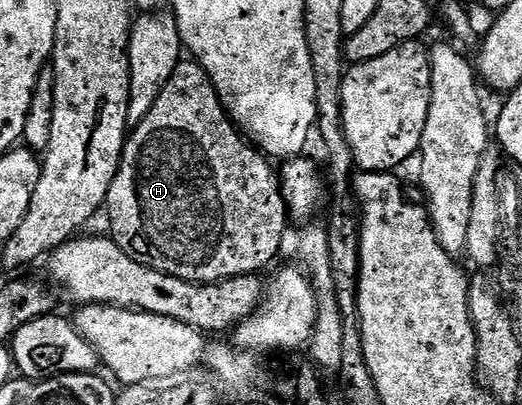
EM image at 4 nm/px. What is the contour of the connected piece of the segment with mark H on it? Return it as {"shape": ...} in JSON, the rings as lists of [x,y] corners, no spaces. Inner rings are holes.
{"shape":[[[182,60],[175,72],[171,72],[171,80],[167,80],[163,92],[159,92],[159,100],[151,104],[151,112],[147,112],[147,116],[143,116],[143,120],[132,127],[131,133],[125,139],[125,151],[121,153],[121,163],[103,207],[104,213],[109,213],[108,233],[113,243],[123,248],[123,252],[131,256],[131,260],[188,282],[225,282],[228,278],[238,278],[240,274],[256,275],[261,272],[257,270],[263,269],[273,257],[276,259],[280,255],[283,232],[287,228],[285,197],[281,195],[278,175],[269,165],[270,159],[246,141],[233,119],[229,117],[225,105],[221,103],[221,98],[213,87],[213,81],[207,76],[201,63],[196,60]]]}

